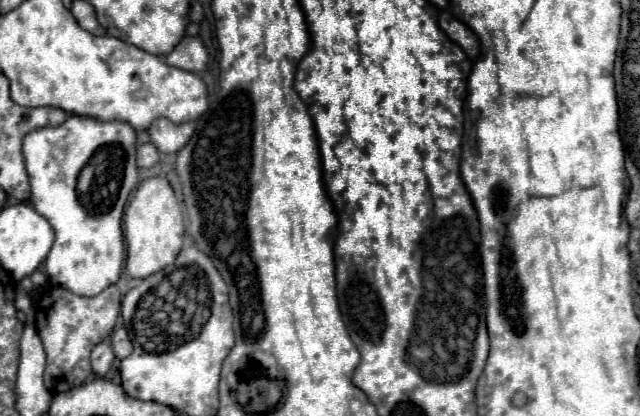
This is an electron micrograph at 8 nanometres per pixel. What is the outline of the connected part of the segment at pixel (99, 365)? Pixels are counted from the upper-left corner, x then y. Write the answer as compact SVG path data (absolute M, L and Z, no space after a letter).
M102 341L92 349L92 369L96 375L104 375L110 369L112 361L114 361L114 351L108 341Z

